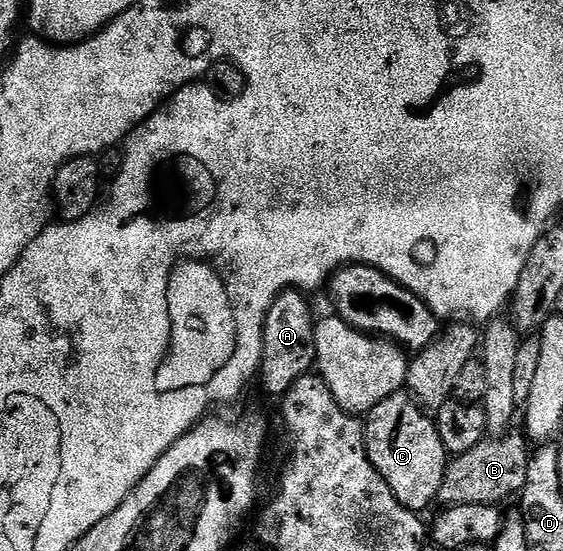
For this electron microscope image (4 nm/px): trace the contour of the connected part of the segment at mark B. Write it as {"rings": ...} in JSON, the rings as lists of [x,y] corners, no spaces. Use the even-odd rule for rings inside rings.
{"rings":[[[499,433],[484,438],[463,455],[454,456],[447,464],[437,496],[440,504],[447,507],[461,505],[502,504],[502,499],[518,496],[525,485],[529,443],[522,434]]]}

